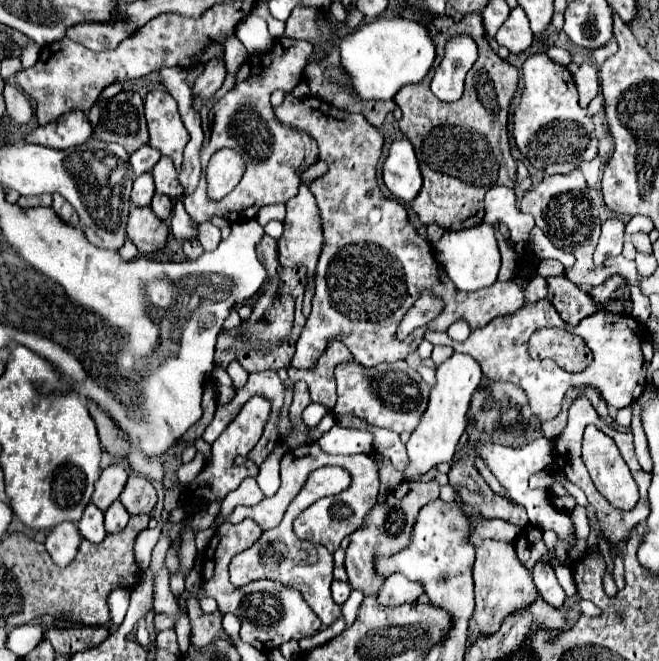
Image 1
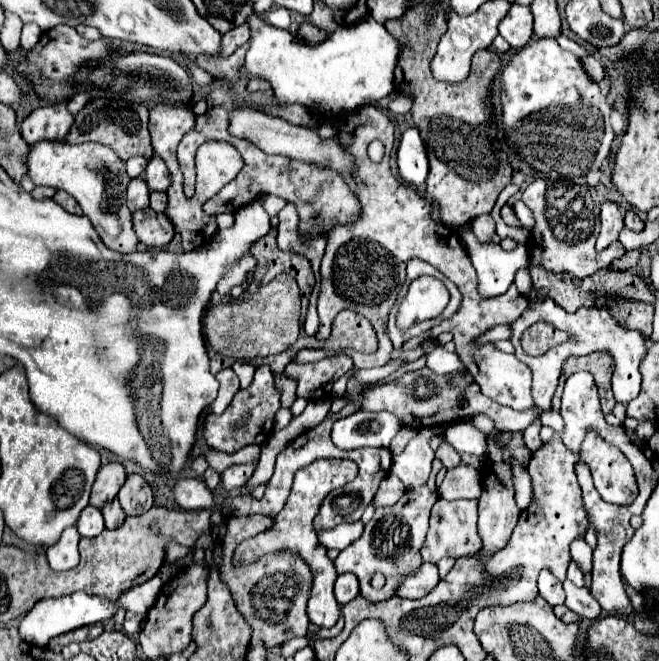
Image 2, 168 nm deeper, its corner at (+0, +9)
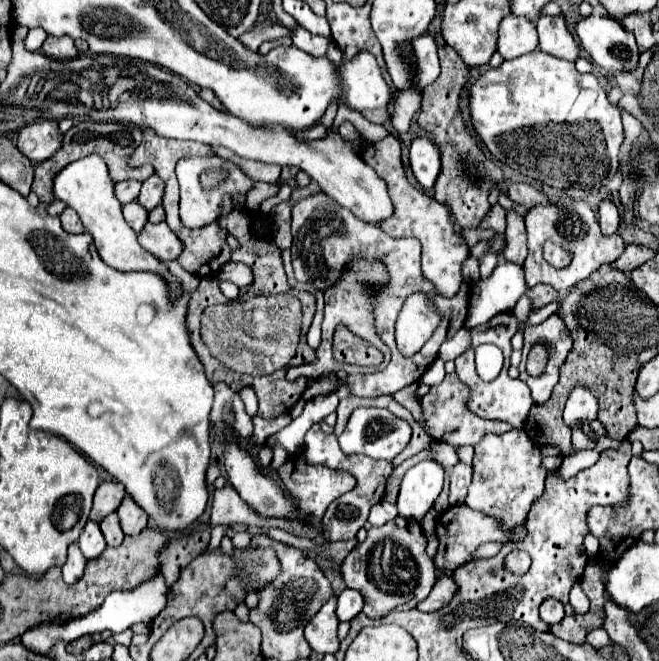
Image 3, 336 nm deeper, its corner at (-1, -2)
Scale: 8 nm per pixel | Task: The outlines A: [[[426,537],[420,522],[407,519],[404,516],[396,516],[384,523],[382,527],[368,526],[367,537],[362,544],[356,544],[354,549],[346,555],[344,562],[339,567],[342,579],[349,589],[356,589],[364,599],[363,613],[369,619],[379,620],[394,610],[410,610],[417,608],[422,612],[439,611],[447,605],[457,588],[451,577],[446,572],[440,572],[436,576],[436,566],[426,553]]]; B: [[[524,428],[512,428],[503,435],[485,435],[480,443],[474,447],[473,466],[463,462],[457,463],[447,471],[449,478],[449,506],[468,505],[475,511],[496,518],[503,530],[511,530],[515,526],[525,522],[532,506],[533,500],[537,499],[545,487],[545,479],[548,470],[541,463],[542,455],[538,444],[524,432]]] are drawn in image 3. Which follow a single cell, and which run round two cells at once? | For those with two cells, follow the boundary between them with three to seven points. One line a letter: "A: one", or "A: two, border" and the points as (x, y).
A: two, border (437, 577), (427, 595), (417, 607)
B: two, border (473, 466), (471, 484), (468, 487), (465, 503)

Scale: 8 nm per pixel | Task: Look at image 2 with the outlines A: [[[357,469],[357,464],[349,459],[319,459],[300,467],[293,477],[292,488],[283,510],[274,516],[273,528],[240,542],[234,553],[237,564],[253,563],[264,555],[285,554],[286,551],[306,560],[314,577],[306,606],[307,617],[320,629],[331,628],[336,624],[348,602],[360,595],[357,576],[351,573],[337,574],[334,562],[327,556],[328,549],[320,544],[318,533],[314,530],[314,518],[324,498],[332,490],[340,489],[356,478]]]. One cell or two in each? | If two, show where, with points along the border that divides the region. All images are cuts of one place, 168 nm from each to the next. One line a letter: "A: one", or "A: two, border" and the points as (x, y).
A: two, border (338, 575), (334, 581), (333, 594), (336, 601), (343, 608)

